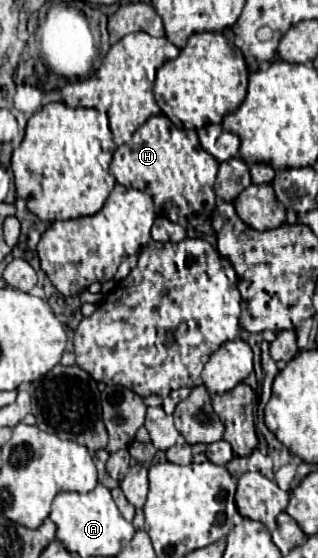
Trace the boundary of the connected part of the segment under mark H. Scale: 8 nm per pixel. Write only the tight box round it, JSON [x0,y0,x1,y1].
[111,116,219,226]

